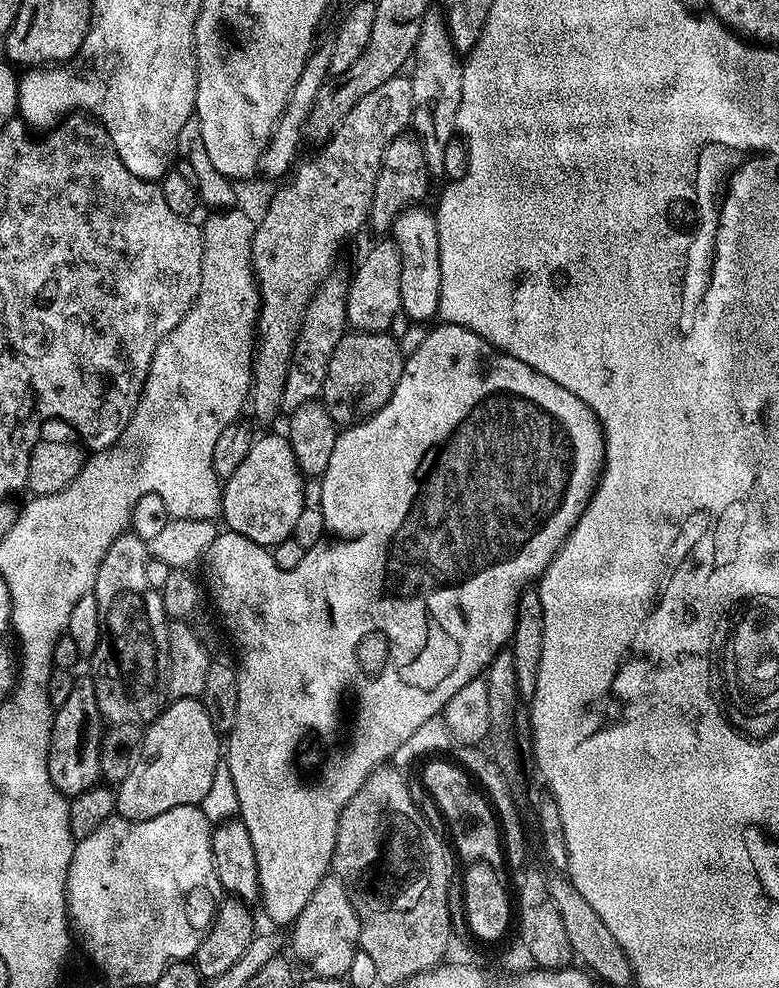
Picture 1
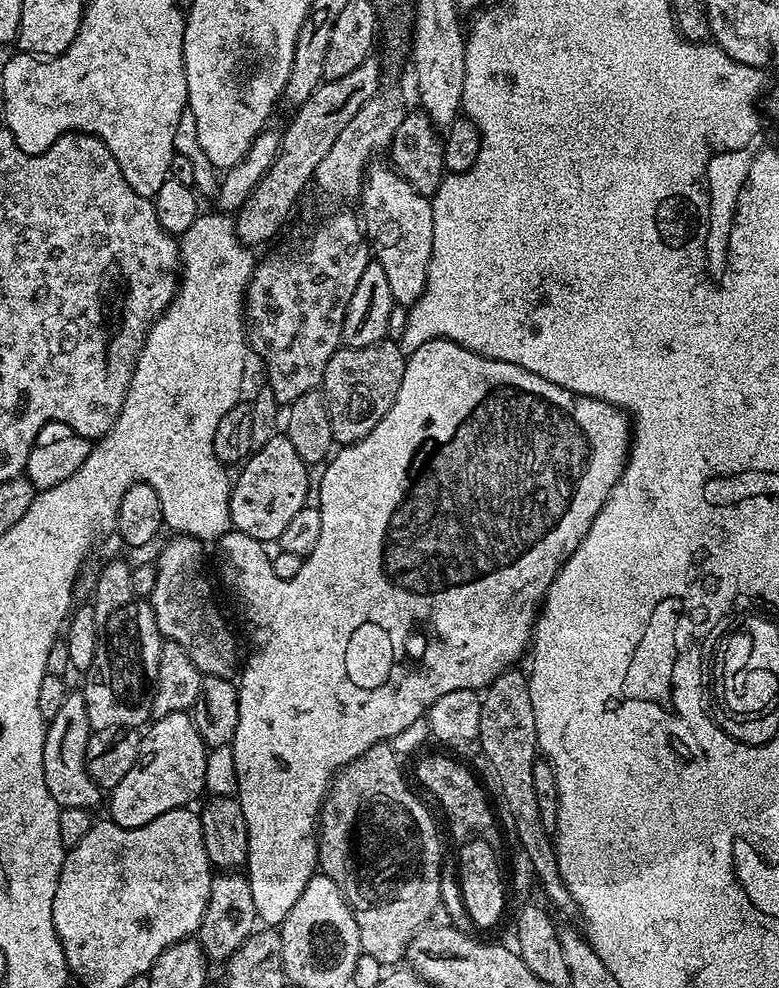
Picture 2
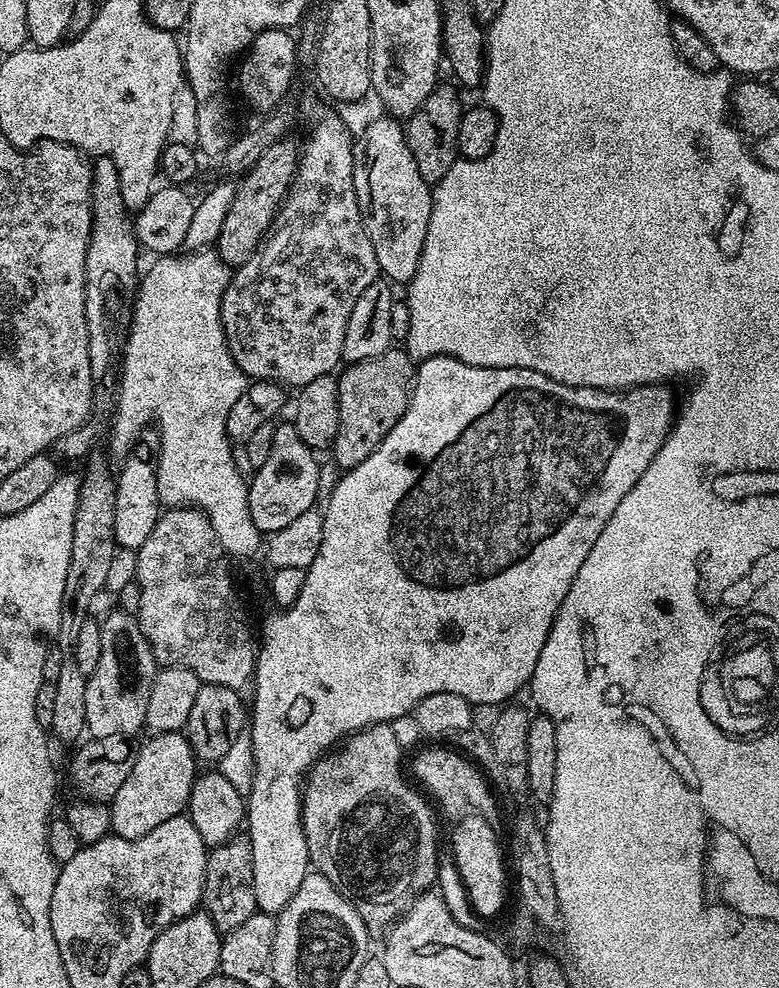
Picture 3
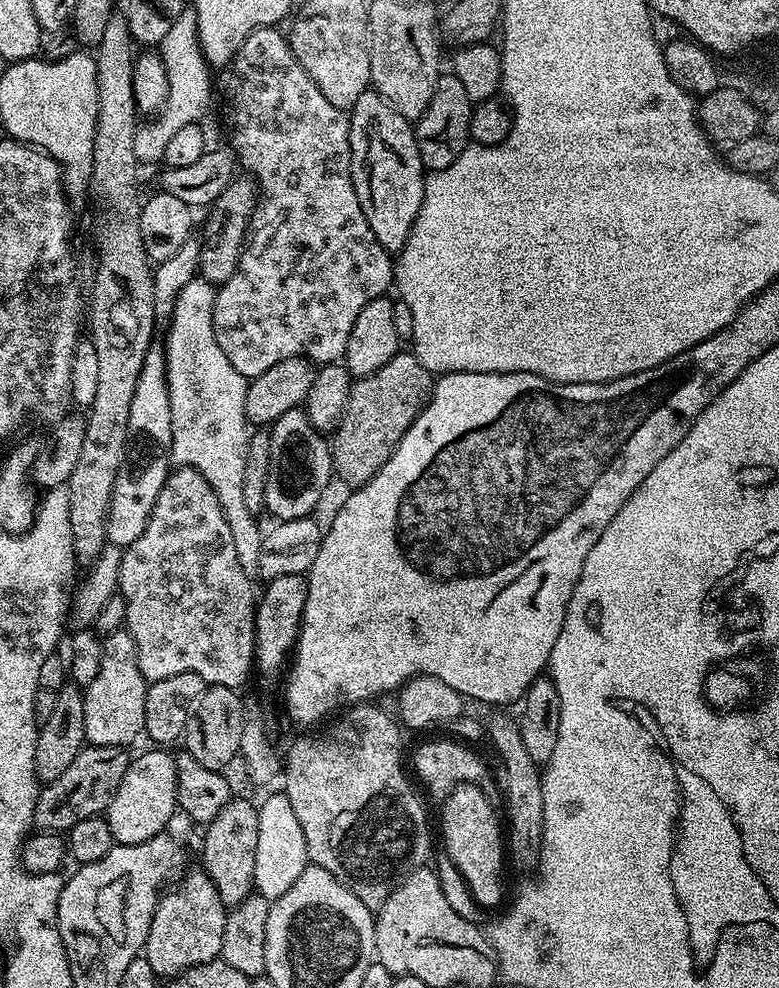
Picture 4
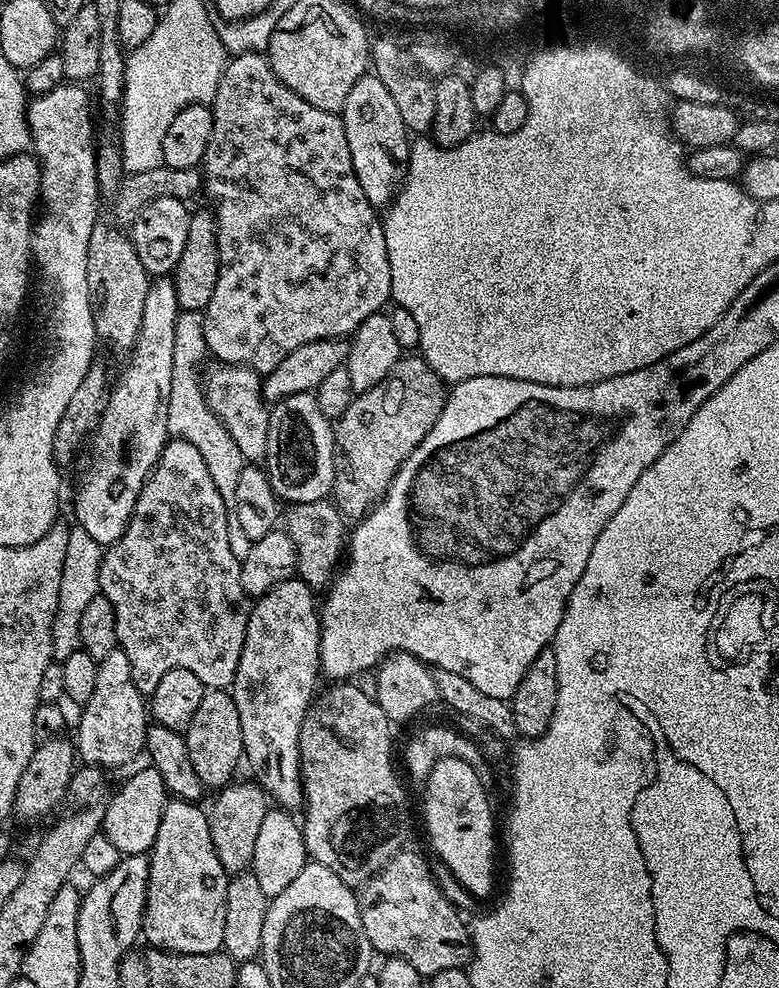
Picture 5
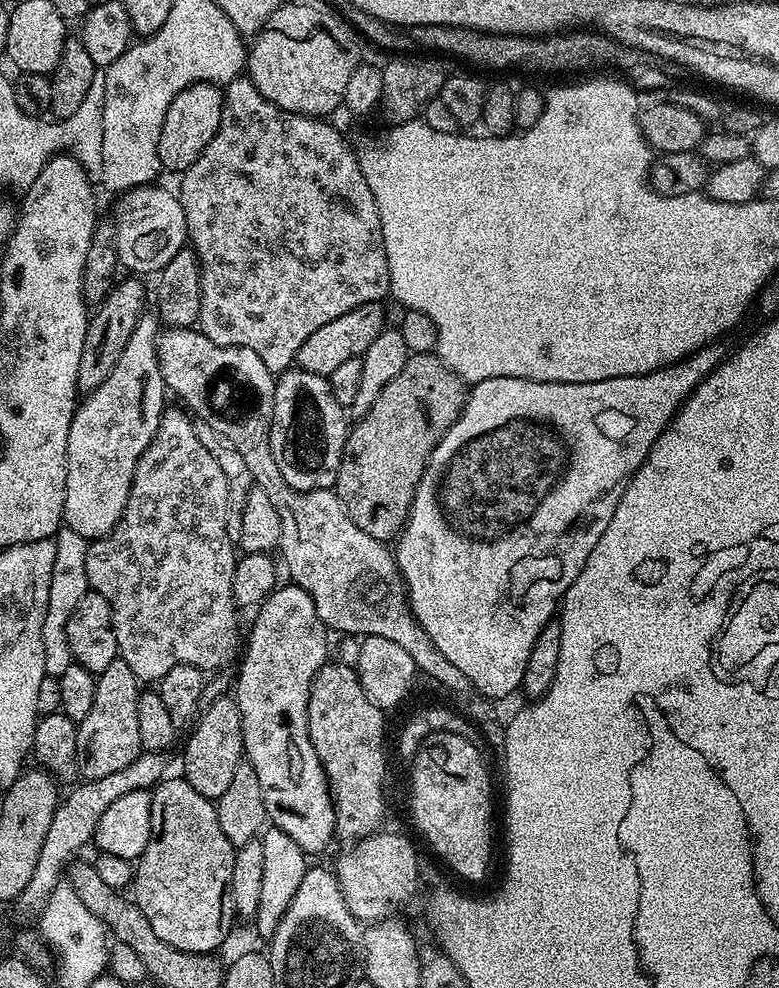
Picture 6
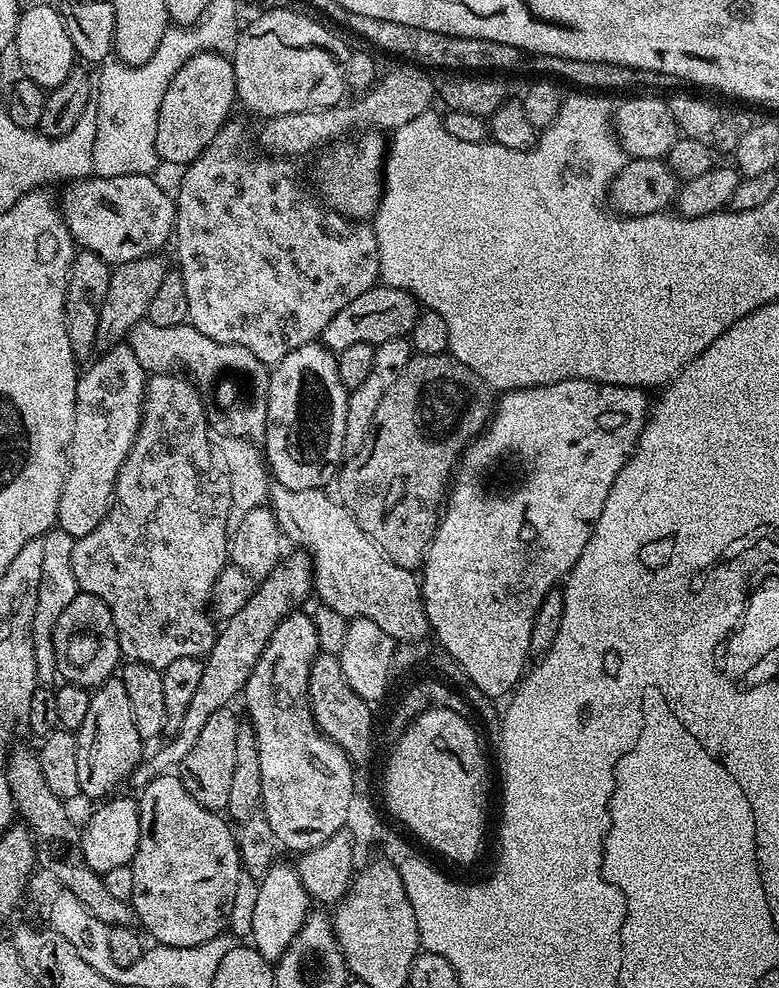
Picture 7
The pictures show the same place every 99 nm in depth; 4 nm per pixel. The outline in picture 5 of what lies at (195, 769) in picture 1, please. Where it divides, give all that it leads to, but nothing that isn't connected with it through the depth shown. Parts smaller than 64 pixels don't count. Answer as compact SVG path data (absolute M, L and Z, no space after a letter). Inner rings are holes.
M151 766L140 768L113 794L112 801L104 804L102 831L124 856L151 853L154 838L158 838L158 822L162 822L162 810L169 799L170 793L162 782L162 774Z

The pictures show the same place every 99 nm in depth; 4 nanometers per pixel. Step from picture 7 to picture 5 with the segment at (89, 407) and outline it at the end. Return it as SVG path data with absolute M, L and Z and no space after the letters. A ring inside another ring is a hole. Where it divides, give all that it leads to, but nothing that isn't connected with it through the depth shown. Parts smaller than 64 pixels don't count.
M168 278L149 283L142 326L120 381L111 385L100 420L90 437L88 465L76 488L76 520L100 545L118 542L136 511L138 494L170 439L168 399L174 366L174 334L181 309Z

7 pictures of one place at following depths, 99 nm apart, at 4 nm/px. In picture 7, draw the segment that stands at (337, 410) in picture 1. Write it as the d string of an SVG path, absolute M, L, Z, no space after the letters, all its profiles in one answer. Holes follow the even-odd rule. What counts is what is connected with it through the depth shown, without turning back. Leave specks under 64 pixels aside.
M448 354L438 356L413 355L406 370L402 370L402 378L398 378L398 382L394 382L394 386L390 386L390 390L386 390L382 403L374 413L374 422L370 426L370 434L366 434L366 442L362 442L360 449L353 456L347 457L339 469L340 493L338 493L338 499L358 522L358 526L362 526L365 534L384 551L384 556L390 558L390 562L413 570L419 569L423 565L424 556L432 545L432 536L436 533L436 525L440 523L442 505L446 500L446 489L449 487L450 477L453 475L454 465L464 449L487 429L488 422L494 415L494 396L492 400L492 394L494 394L493 389L484 383L477 372L470 370L462 362L453 360Z

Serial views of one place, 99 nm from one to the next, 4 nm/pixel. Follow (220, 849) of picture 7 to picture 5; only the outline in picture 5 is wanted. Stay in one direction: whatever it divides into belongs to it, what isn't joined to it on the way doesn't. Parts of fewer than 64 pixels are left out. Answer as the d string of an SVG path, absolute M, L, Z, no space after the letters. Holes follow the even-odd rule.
M169 799L162 810L162 822L158 822L158 838L154 838L154 846L148 856L148 897L144 903L143 939L149 940L152 948L162 948L166 952L181 952L182 954L210 954L219 952L224 947L224 931L226 930L226 890L230 874L222 866L218 858L218 850L214 850L214 838L210 838L209 813L200 809L199 803L190 800Z

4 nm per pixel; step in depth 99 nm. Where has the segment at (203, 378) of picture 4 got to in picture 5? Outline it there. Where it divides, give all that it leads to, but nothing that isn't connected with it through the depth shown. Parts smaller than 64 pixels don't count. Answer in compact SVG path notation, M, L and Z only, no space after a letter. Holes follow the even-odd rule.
M181 311L180 317L176 320L176 333L174 334L174 366L168 399L168 431L175 439L190 442L190 446L198 446L198 454L202 454L202 462L206 462L206 470L210 470L210 478L214 478L214 486L218 486L218 494L222 494L228 511L230 546L238 559L242 561L246 558L246 554L250 554L253 540L246 538L246 530L242 530L234 493L238 487L238 477L242 475L246 461L242 450L238 450L238 442L234 442L226 426L216 417L214 410L210 410L204 397L201 369L205 367L204 356L208 355L209 350L204 337L203 311Z

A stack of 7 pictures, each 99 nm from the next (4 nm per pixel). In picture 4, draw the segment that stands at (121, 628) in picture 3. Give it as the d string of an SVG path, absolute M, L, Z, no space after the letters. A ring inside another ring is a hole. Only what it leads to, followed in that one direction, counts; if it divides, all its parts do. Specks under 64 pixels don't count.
M127 630L110 632L103 637L102 666L94 682L84 689L84 717L86 718L85 741L98 747L124 748L144 730L146 714L146 690L149 681L145 680L138 668L138 650L134 638Z

